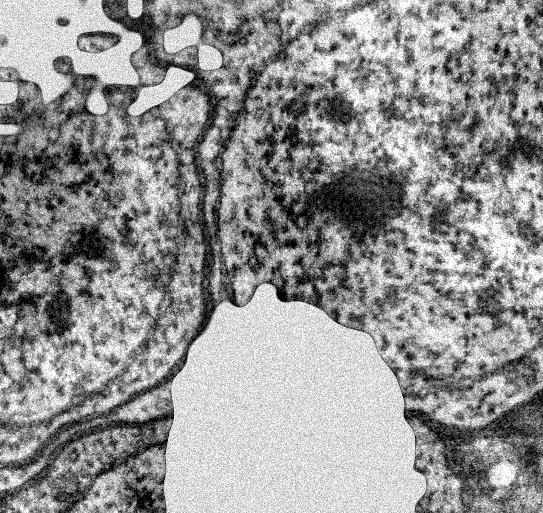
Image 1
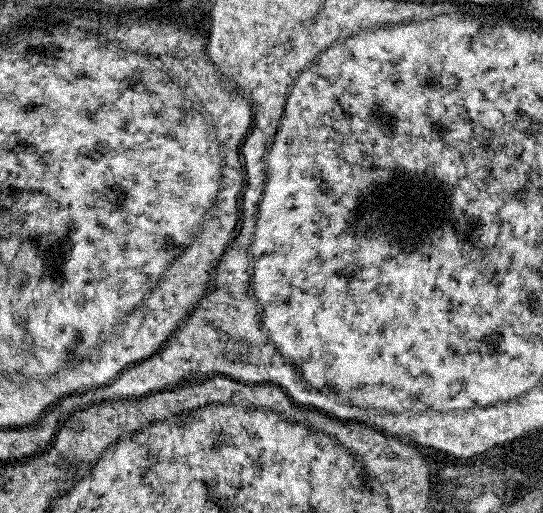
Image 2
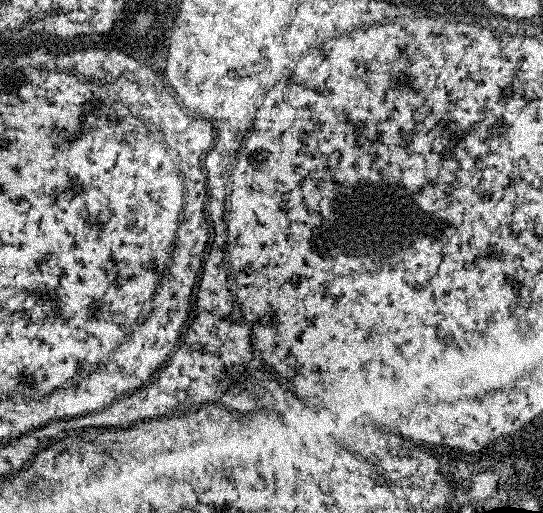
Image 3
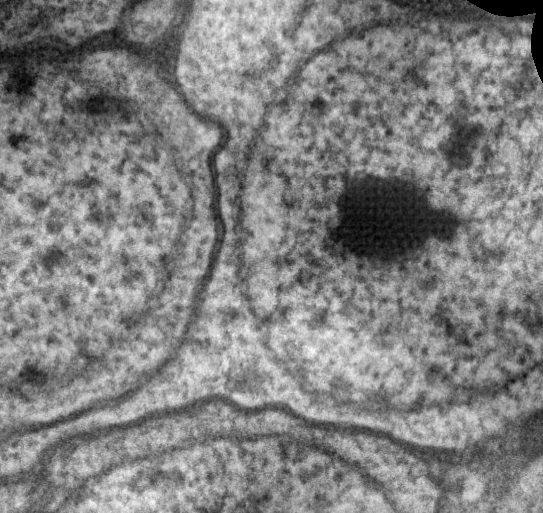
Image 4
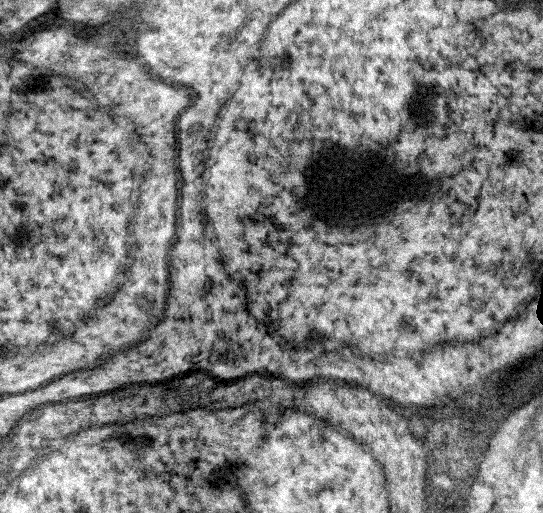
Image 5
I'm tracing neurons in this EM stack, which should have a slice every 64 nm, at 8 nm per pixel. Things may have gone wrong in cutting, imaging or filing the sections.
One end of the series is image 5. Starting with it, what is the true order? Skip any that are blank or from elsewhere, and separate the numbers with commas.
5, 4, 3, 2, 1

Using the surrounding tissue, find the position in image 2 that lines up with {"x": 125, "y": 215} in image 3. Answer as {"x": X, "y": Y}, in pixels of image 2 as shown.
{"x": 150, "y": 189}

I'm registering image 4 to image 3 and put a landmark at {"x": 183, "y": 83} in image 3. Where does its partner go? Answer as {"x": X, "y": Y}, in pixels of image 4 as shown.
{"x": 192, "y": 80}

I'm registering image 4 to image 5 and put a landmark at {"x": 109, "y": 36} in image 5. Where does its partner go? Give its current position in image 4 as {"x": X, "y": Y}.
{"x": 155, "y": 62}

